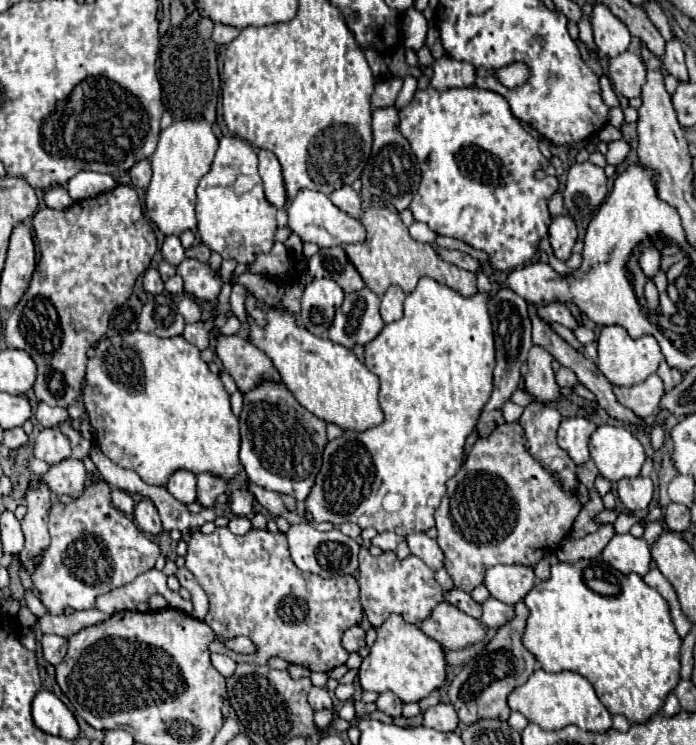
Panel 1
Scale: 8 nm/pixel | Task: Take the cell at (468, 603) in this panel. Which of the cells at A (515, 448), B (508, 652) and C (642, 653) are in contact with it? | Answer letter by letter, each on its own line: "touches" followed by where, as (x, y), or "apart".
A: touches (461, 589)
B: apart
C: apart

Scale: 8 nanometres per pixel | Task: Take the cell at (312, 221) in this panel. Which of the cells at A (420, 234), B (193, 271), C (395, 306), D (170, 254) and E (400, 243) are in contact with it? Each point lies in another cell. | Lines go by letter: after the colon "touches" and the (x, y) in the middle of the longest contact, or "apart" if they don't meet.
A: apart
B: apart
C: apart
D: apart
E: touches (364, 231)

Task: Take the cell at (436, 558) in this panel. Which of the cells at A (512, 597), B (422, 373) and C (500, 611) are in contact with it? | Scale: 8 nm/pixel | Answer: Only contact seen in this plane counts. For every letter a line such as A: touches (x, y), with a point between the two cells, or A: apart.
A: apart
B: touches (414, 532)
C: apart

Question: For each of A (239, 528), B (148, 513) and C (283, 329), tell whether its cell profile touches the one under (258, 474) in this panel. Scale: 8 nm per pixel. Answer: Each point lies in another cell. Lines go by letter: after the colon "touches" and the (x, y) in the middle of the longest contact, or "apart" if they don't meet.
A: apart
B: apart
C: touches (302, 405)

